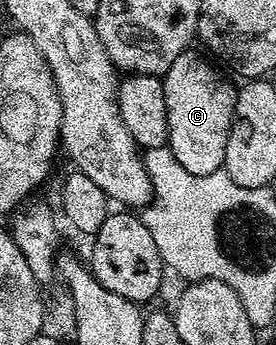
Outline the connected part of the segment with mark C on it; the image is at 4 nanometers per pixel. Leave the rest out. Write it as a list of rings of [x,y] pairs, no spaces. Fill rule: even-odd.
[[[188,52],[177,56],[169,72],[162,75],[169,124],[167,145],[173,156],[177,156],[181,168],[193,172],[193,176],[209,176],[209,172],[223,169],[237,90],[202,58],[202,53],[199,54]]]

